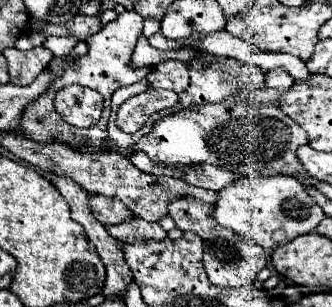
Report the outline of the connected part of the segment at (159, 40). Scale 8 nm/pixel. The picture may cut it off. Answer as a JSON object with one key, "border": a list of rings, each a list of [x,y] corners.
{"border":[[[161,31],[159,33],[155,33],[155,35],[151,35],[148,38],[149,45],[151,47],[157,47],[157,49],[179,49],[179,43],[177,41],[171,41],[171,39],[167,39]]]}

